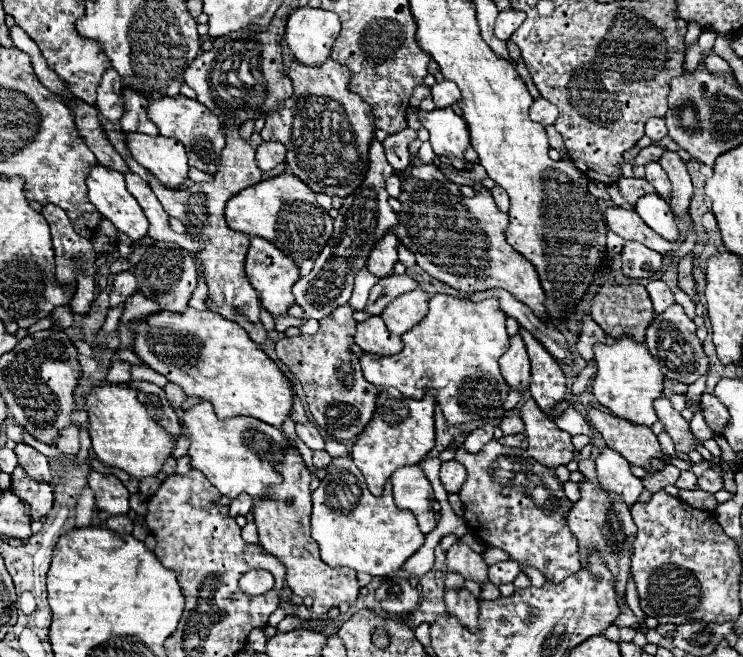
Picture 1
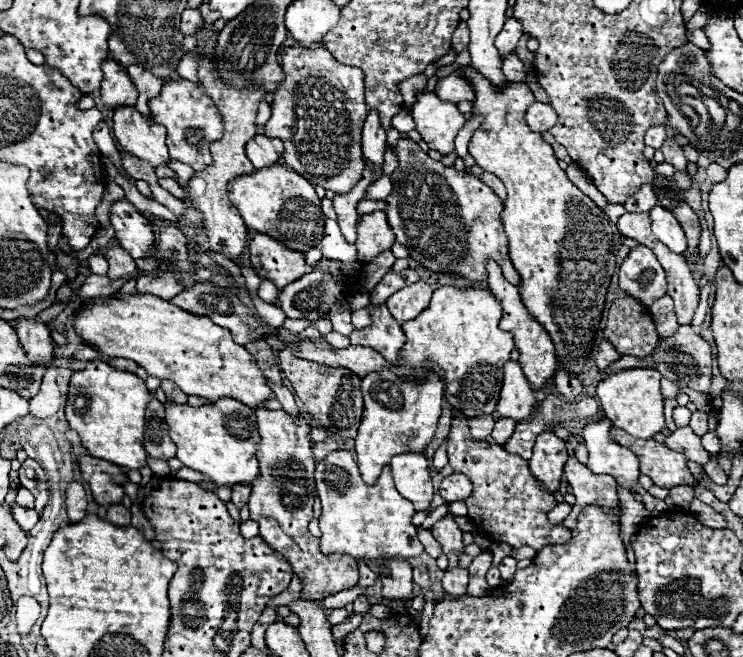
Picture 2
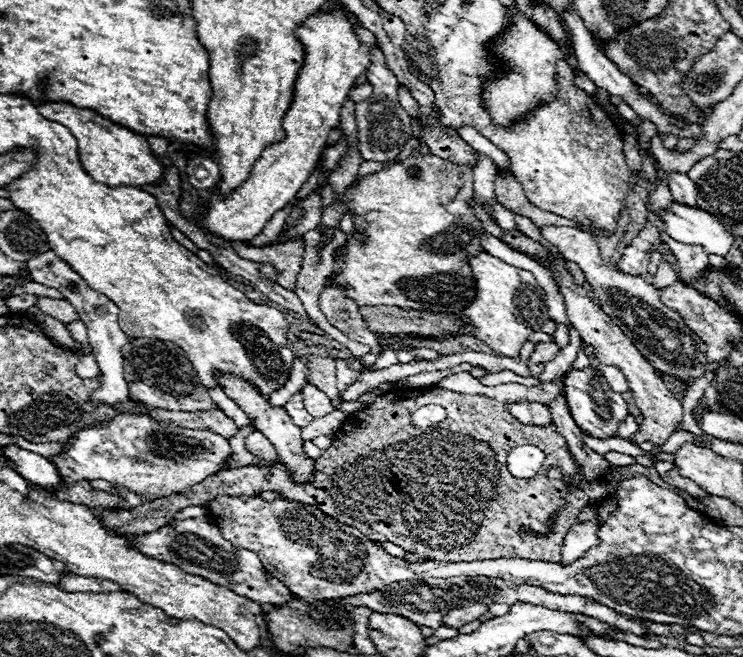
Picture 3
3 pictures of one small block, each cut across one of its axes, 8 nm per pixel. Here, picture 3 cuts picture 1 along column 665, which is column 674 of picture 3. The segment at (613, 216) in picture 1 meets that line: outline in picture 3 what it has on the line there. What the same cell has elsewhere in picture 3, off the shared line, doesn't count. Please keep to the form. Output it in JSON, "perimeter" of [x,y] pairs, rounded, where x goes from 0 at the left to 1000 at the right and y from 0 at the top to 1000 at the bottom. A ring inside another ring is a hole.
{"perimeter":[[[896,353],[888,356],[888,365],[894,371],[899,371],[899,377],[904,381],[907,393],[913,396],[913,408],[915,408],[915,426],[921,432],[926,432],[926,423],[934,423],[945,408],[950,408],[953,402],[953,387],[945,381],[945,374],[929,374],[921,368],[913,368],[907,362],[902,362]]]}

